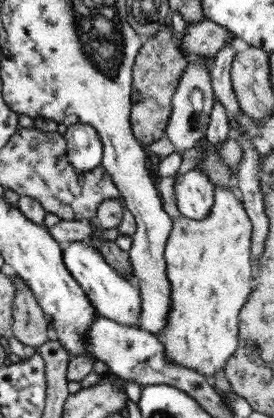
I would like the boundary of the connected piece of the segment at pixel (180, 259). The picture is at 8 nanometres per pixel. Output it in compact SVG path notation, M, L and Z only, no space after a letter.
M215 187L214 205L208 217L202 221L180 215L175 222L175 235L165 245L167 277L170 281L170 308L166 326L159 332L164 356L169 363L196 370L200 375L212 377L216 371L224 370L230 357L238 348L239 316L248 302L254 283L252 282L252 225L243 201L232 193L232 189Z

